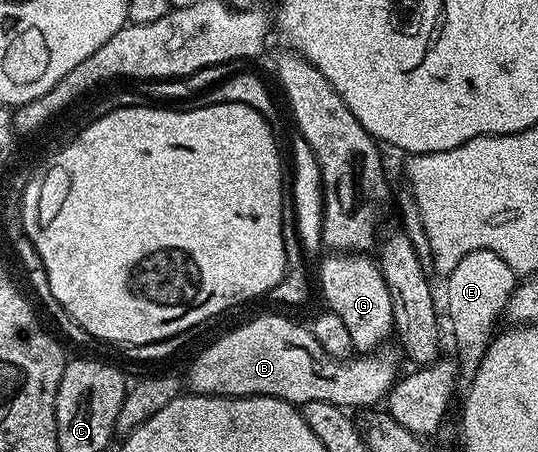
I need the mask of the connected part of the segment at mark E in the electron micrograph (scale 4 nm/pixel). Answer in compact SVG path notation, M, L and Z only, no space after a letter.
M473 251L469 255L465 255L465 259L461 259L461 263L457 263L457 267L453 267L453 271L446 274L447 281L447 313L445 309L445 317L451 320L451 329L455 332L455 345L459 348L458 360L464 361L468 367L474 367L479 364L483 358L483 350L491 344L493 340L493 332L491 328L495 325L495 320L501 317L506 310L511 292L515 290L517 284L517 275L509 267L509 263L505 263L505 259L501 259L501 255L497 255L493 251Z

